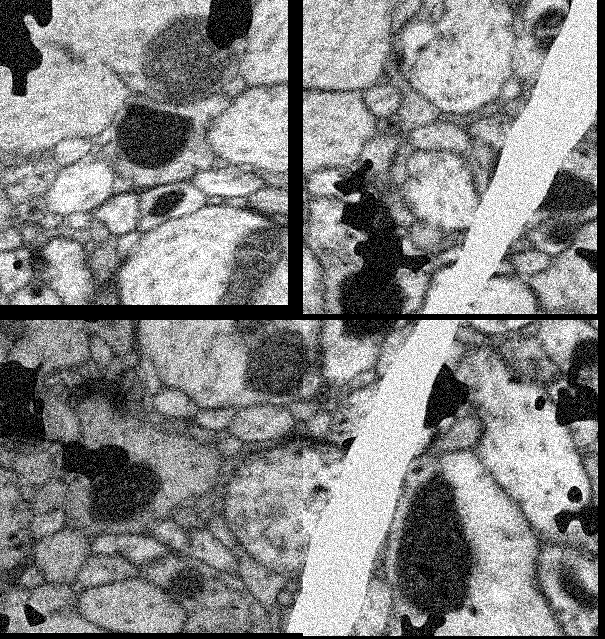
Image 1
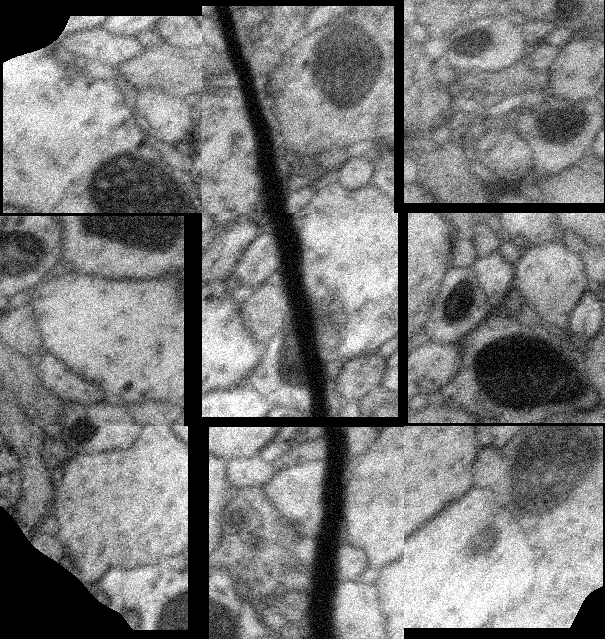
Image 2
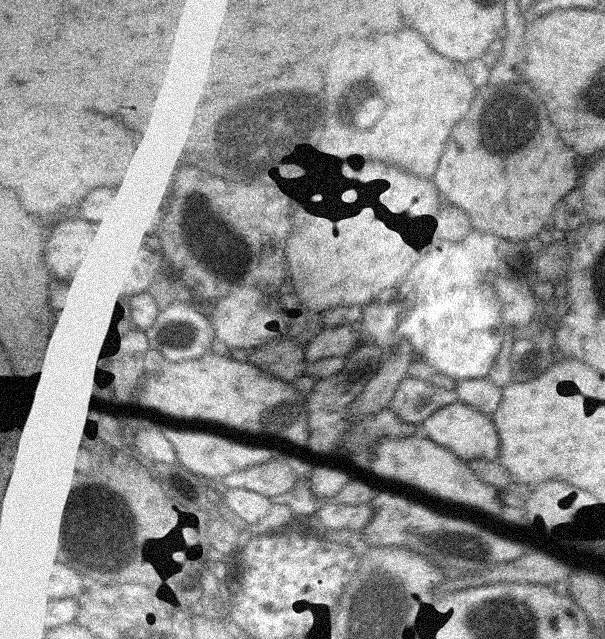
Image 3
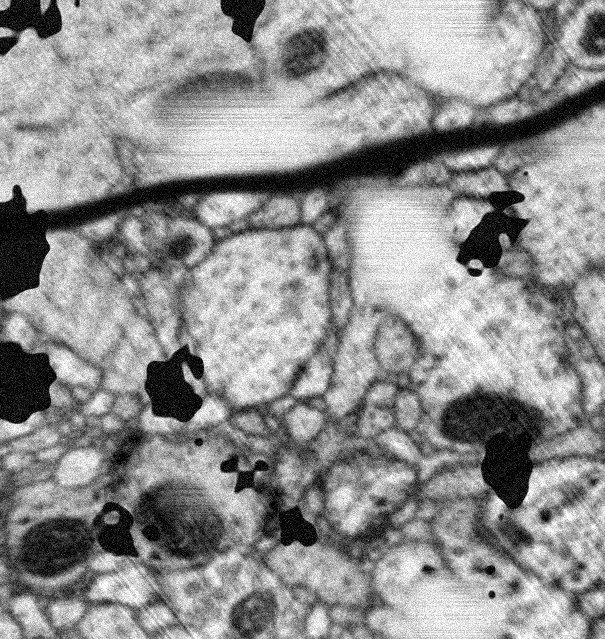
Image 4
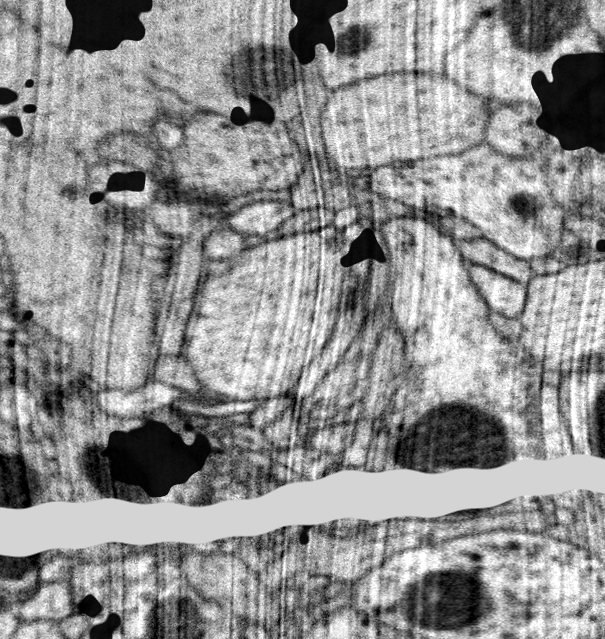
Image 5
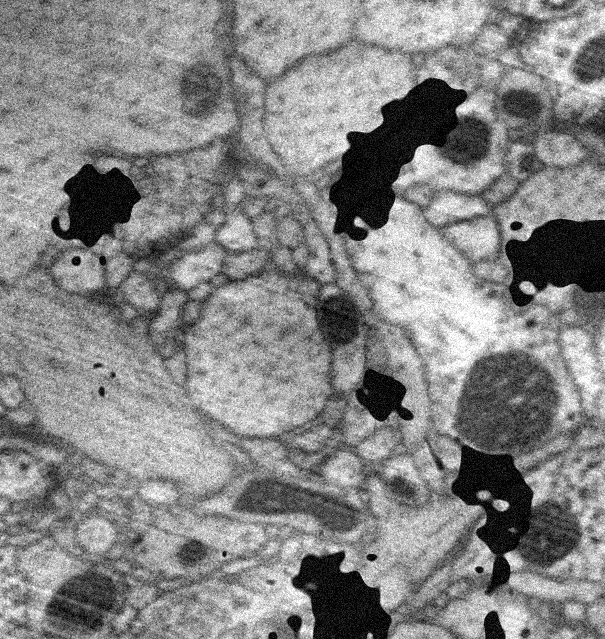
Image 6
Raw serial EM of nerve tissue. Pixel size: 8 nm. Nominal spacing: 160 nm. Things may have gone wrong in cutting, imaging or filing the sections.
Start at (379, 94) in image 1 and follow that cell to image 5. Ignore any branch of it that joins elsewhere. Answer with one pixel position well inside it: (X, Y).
(513, 130)

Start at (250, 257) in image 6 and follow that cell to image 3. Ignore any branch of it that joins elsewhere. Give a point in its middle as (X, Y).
(281, 359)

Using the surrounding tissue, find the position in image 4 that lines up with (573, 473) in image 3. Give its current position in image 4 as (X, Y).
(599, 241)

